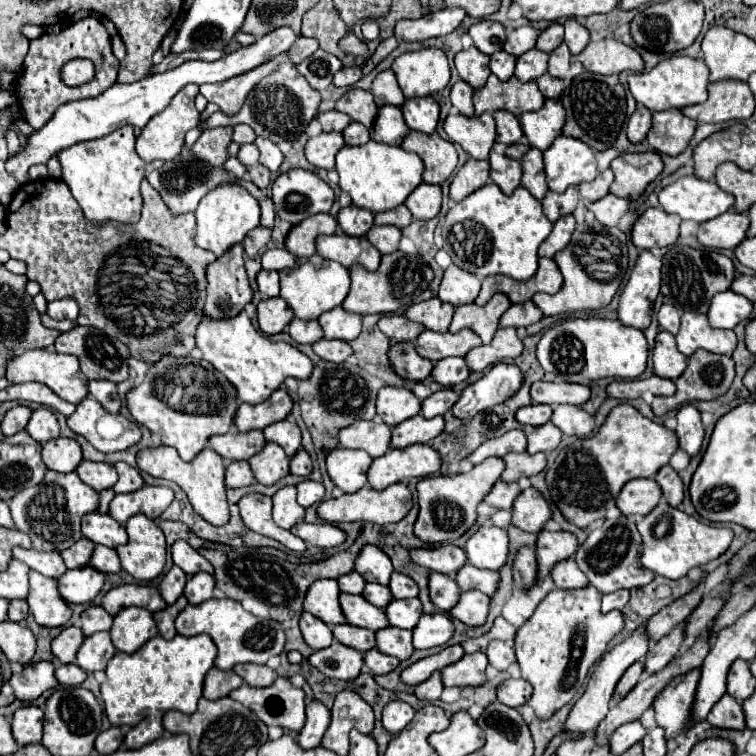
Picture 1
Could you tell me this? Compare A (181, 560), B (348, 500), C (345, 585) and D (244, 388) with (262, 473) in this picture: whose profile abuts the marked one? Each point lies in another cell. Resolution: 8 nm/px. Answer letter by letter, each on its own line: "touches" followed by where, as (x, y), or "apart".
A: apart
B: apart
C: apart
D: apart

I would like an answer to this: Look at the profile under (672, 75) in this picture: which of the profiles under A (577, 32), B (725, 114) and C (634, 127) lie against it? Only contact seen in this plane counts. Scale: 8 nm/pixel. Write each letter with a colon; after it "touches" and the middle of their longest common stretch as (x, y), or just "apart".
A: apart
B: touches (700, 102)
C: touches (645, 107)

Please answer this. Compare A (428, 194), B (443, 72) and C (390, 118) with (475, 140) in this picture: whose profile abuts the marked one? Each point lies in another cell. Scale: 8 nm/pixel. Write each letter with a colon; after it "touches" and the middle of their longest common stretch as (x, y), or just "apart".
A: apart
B: apart
C: apart

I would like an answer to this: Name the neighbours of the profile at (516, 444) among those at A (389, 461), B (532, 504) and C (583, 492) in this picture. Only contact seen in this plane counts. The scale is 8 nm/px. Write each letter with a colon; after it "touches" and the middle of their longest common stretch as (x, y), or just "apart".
A: apart
B: apart
C: apart

